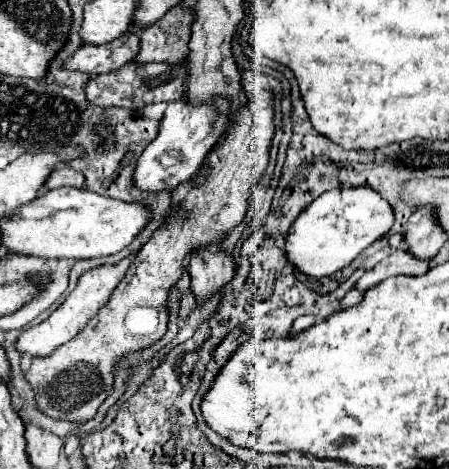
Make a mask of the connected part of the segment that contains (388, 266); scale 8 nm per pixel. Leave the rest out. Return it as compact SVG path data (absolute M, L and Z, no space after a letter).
M399 250L399 252L393 252L391 256L387 256L385 260L381 260L373 270L365 272L357 282L355 282L355 288L357 290L369 290L373 288L375 284L391 278L391 276L419 276L419 274L425 274L429 270L429 262L427 260L419 260L419 258L413 258L409 252L405 250Z

